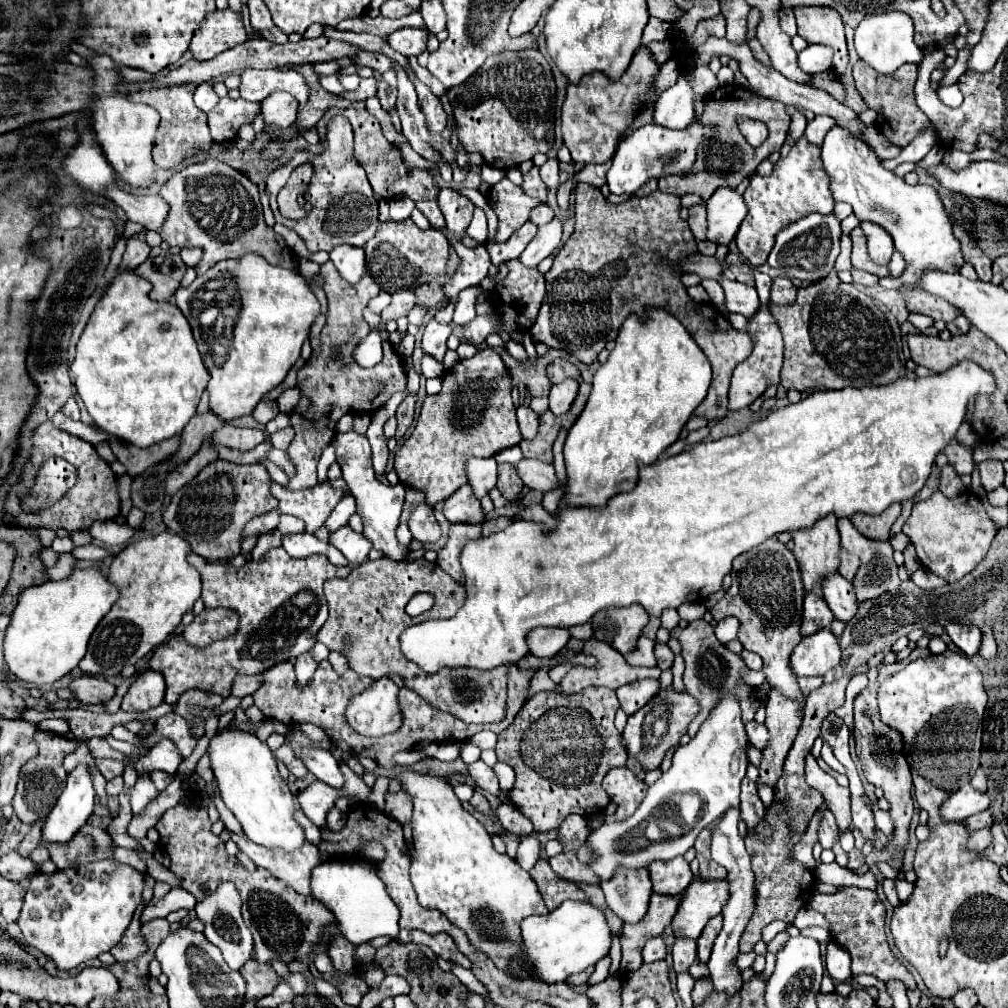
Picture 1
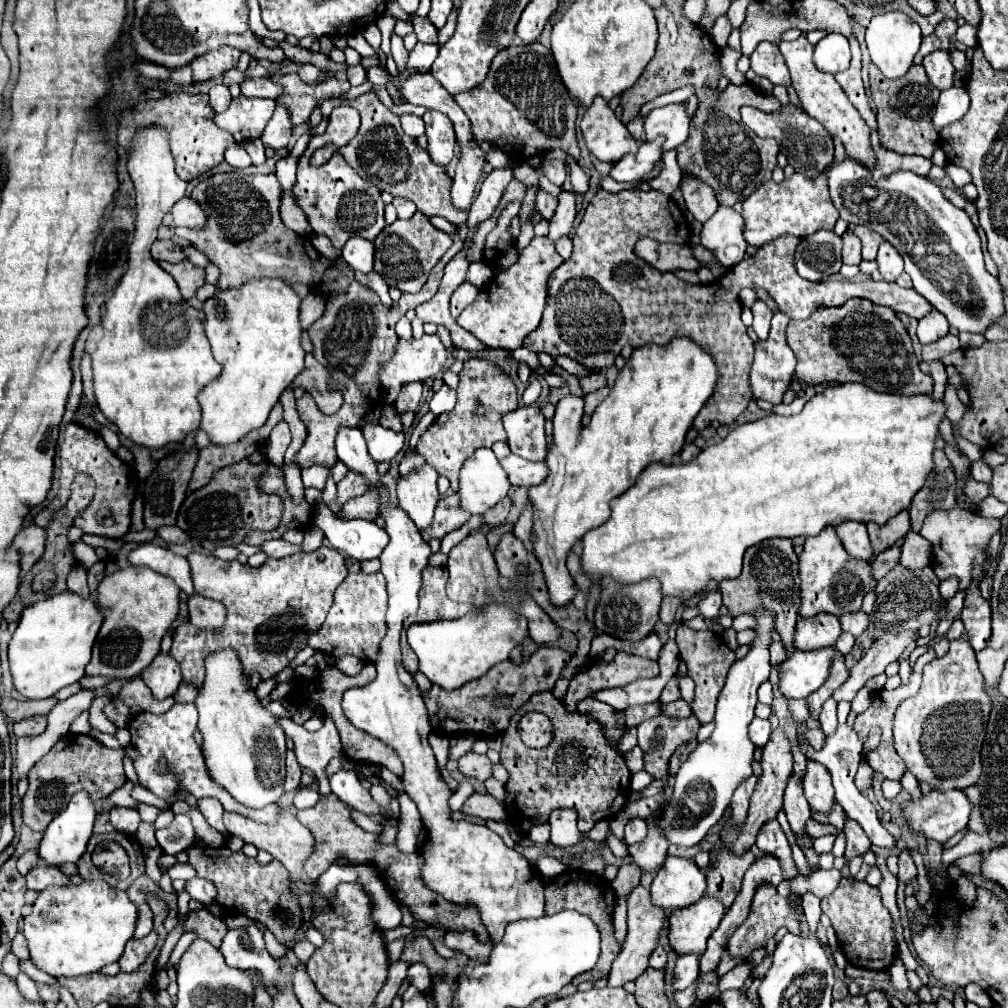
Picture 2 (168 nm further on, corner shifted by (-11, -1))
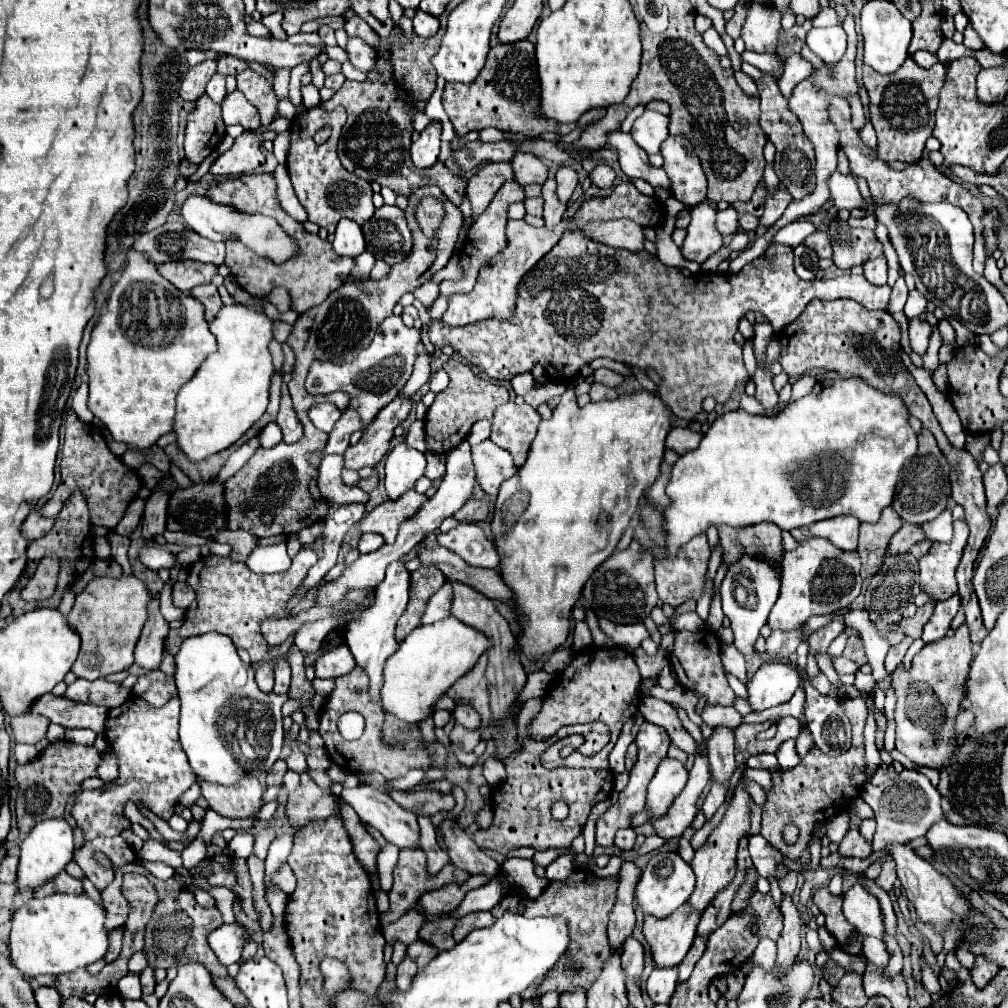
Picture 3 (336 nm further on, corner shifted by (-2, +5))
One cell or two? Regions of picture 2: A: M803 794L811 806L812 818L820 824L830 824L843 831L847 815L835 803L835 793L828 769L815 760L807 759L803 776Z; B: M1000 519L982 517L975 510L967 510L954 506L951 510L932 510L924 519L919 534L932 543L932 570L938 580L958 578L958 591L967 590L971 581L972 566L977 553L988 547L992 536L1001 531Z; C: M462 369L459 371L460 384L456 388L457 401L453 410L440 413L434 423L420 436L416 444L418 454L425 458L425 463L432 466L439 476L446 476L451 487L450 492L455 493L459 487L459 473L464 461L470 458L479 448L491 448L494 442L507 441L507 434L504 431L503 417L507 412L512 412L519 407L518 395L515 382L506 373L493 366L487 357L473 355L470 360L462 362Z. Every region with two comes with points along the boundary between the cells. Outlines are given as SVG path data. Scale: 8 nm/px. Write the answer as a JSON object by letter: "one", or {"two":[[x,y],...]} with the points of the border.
{"A":{"two":[[834,802],[826,814],[820,813],[816,809],[811,809]]},"B":"one","C":"one"}

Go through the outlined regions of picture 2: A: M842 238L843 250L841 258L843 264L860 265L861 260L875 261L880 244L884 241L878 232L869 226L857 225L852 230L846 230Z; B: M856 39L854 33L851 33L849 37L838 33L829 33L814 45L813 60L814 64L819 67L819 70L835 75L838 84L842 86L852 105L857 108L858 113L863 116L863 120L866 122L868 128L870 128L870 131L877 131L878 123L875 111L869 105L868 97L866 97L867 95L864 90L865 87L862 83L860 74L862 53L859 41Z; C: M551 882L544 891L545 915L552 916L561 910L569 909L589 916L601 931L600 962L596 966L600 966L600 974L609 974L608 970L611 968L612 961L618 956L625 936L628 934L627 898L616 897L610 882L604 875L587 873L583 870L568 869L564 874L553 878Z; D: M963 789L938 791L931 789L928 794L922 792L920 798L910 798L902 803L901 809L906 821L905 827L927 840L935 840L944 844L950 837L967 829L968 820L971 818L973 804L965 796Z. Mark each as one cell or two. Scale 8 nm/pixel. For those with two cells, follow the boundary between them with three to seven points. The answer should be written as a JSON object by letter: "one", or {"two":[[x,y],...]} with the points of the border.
{"A":{"two":[[853,231],[853,234],[860,242],[860,254],[863,258]]},"B":{"two":[[849,37],[849,66],[846,69],[840,70],[835,75]]},"C":{"two":[[617,897],[613,904],[611,920],[614,929],[613,935],[621,945]]},"D":"one"}

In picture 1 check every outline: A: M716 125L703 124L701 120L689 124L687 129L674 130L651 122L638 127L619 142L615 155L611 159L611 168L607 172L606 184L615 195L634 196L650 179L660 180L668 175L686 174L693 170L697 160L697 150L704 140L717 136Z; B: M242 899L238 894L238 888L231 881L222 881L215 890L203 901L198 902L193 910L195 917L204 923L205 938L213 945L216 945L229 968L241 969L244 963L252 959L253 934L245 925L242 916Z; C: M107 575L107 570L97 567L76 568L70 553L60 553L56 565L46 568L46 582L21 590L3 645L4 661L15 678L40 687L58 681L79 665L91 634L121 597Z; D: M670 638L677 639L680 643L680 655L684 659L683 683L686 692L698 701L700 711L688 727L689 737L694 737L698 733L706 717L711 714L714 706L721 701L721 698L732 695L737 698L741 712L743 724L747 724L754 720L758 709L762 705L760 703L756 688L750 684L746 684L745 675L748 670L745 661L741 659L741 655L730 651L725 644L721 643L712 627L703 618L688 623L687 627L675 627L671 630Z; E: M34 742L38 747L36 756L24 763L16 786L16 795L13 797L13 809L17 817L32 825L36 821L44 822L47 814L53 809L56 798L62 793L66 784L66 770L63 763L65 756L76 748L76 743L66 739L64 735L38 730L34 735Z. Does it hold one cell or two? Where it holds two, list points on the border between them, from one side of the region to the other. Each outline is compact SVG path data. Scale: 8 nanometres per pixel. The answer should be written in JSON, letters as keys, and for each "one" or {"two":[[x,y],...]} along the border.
{"A":"one","B":"one","C":{"two":[[75,567],[64,578],[47,579]]},"D":"one","E":"one"}

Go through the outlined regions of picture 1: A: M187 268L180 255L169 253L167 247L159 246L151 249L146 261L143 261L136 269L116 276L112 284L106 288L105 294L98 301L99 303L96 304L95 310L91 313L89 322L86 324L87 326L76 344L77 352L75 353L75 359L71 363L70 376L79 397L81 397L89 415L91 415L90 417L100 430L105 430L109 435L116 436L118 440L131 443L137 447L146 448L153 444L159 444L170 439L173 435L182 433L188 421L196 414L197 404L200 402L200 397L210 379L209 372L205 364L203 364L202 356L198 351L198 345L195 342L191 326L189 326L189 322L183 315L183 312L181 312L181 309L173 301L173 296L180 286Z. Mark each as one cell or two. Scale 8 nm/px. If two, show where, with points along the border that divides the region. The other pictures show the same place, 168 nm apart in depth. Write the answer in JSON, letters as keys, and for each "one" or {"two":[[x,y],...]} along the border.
{"A":{"two":[[134,270],[138,276],[145,279],[151,286],[147,294],[153,300],[172,301]]}}

